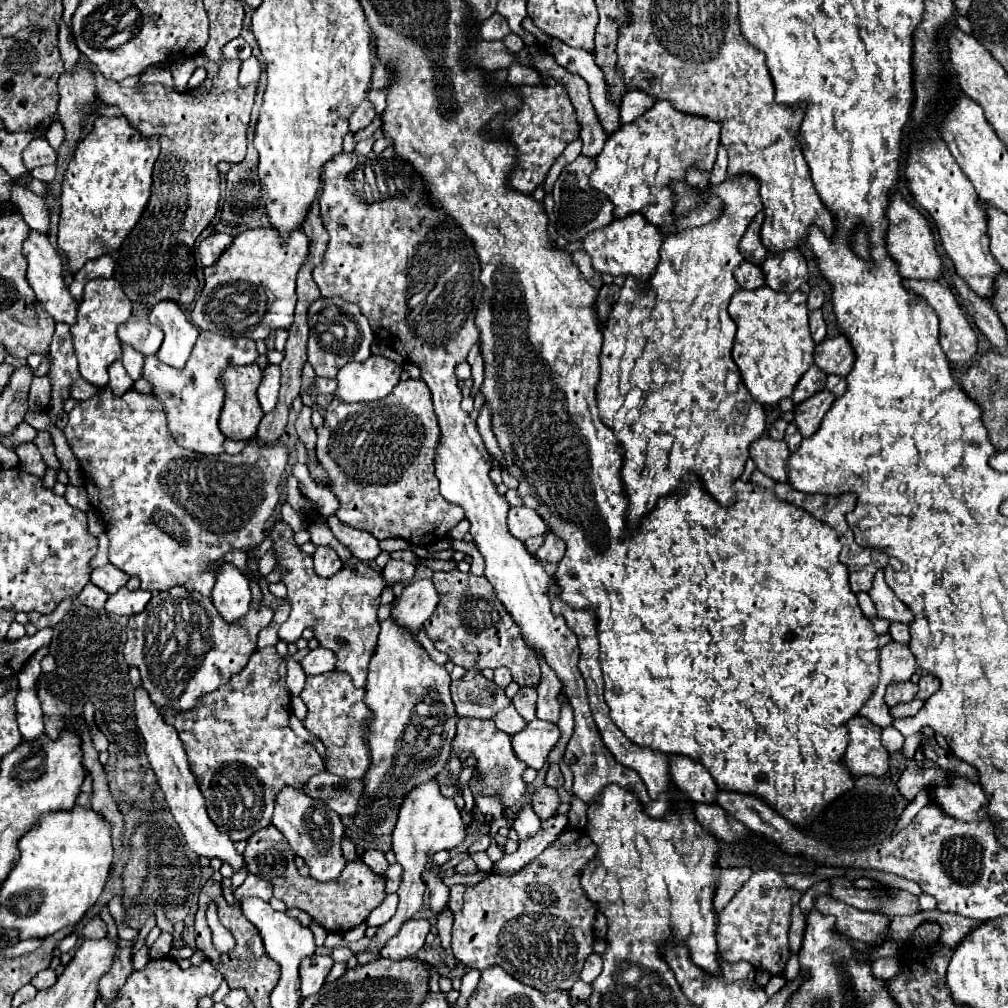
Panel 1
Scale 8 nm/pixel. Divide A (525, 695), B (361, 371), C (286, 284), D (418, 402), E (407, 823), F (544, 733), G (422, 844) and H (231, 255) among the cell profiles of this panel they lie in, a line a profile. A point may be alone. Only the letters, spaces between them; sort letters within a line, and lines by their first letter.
A
B
C H
D
E G
F

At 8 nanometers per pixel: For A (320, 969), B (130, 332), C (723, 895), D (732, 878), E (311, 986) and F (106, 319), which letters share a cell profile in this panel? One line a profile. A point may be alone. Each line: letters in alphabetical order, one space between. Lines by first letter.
A E
B
C D
F

